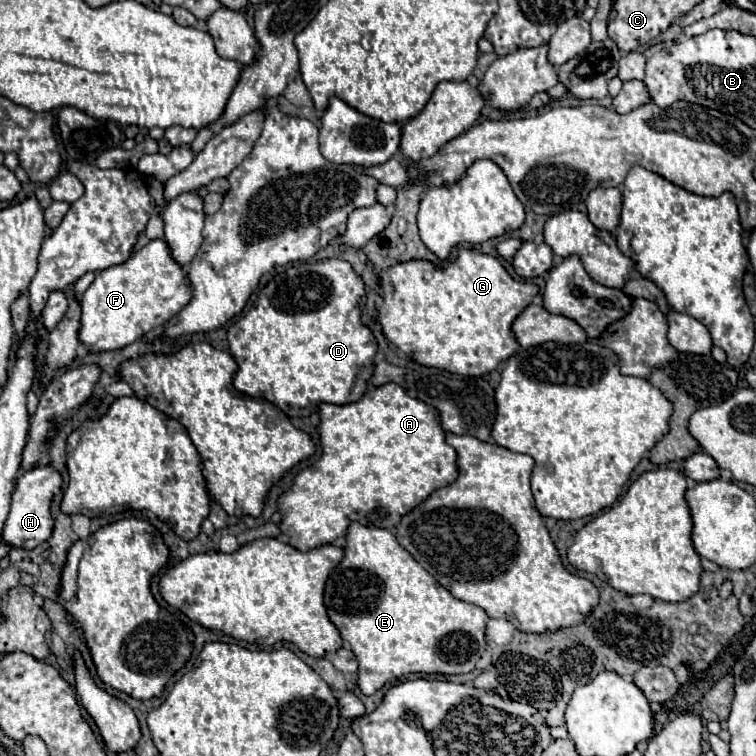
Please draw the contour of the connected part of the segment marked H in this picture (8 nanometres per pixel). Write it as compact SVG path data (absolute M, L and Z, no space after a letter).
M41 465L35 467L27 473L23 473L17 479L17 487L13 491L13 499L11 499L11 511L5 519L5 527L3 527L3 543L7 543L13 549L25 549L31 551L31 547L37 547L39 543L47 541L51 537L51 529L53 529L53 519L51 519L51 499L53 495L61 489L63 479L61 475L49 467L49 465Z

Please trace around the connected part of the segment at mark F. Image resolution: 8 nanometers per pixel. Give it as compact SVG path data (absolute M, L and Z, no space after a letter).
M151 239L145 247L135 251L129 261L97 273L97 279L81 299L79 341L83 341L91 353L123 349L177 315L191 301L191 295L187 271L171 257L167 241Z

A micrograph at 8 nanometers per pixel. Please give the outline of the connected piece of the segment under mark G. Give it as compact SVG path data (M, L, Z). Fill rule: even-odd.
M459 249L459 257L443 269L423 259L397 263L395 267L389 267L387 271L383 271L383 275L379 275L379 285L383 303L377 309L377 315L385 337L419 365L471 377L493 371L501 361L509 359L517 351L519 345L511 333L511 323L539 293L537 285L515 281L499 263L499 259L469 249Z

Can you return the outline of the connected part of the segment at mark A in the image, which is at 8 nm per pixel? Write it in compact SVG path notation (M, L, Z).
M395 383L369 389L359 401L349 405L321 403L319 417L321 457L311 469L299 471L293 477L291 487L277 499L281 513L279 529L289 537L289 545L297 551L311 551L319 545L331 543L337 537L343 537L351 521L359 521L367 527L393 529L407 511L417 507L435 489L457 479L457 453L445 443L443 429L437 421L437 411L431 405L411 399Z

